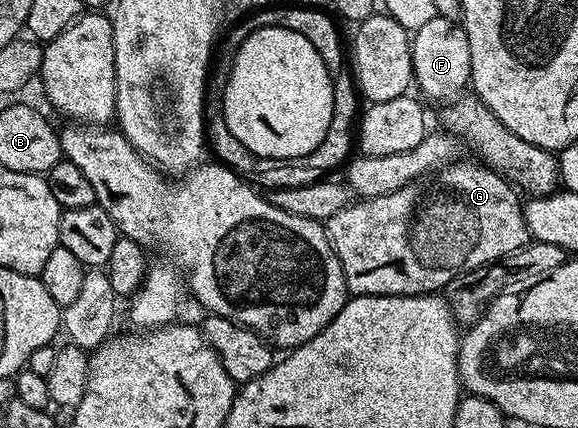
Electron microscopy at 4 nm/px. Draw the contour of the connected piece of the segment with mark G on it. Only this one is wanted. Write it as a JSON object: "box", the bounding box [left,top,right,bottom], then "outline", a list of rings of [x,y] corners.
{"box":[325,162,532,296],"outline":[[[455,162],[446,168],[439,168],[437,172],[421,180],[414,180],[400,190],[392,190],[392,194],[384,194],[380,198],[371,200],[359,199],[357,202],[351,202],[344,210],[339,210],[337,214],[332,214],[332,218],[325,220],[326,236],[330,239],[330,245],[334,248],[336,258],[340,258],[340,266],[344,270],[346,279],[346,291],[350,296],[425,296],[434,294],[445,289],[446,285],[451,284],[457,276],[462,276],[465,272],[471,272],[477,268],[483,268],[486,264],[495,264],[508,254],[520,250],[525,244],[531,243],[532,237],[526,220],[522,216],[523,205],[520,200],[518,204],[519,193],[515,191],[510,181],[505,176],[498,175],[497,171],[489,166],[480,168],[476,164],[462,163]]]}

